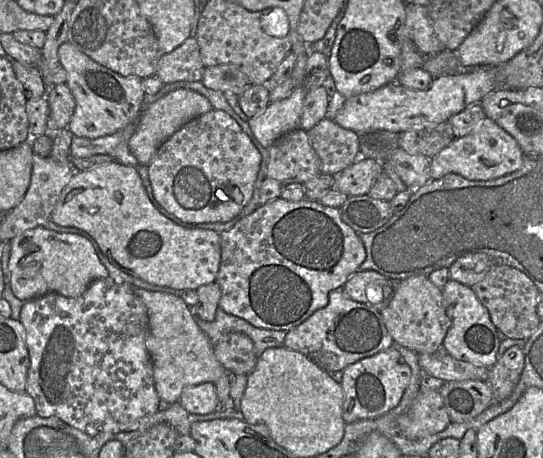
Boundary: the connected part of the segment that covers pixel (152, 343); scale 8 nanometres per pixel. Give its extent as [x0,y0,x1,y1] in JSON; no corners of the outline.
[134,288,228,404]

